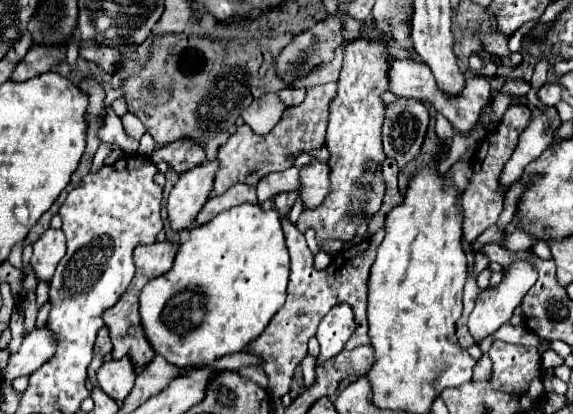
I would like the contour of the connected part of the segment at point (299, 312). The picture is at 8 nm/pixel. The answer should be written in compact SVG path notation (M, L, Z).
M290 214L282 218L282 228L286 234L286 244L290 250L290 282L288 282L288 298L286 304L272 316L270 324L266 330L248 344L248 352L258 356L262 360L262 368L270 380L268 392L274 398L282 398L284 394L290 392L292 384L292 374L294 368L304 360L308 354L308 340L316 334L316 328L320 320L332 310L334 304L348 302L354 308L358 328L354 332L354 338L346 342L346 350L354 350L358 346L364 346L370 342L368 336L368 322L366 322L366 302L368 302L368 276L370 276L370 266L374 264L376 250L384 238L384 230L378 234L354 244L352 248L340 252L332 264L326 270L316 270L314 268L314 256L306 246L304 234L290 222Z

